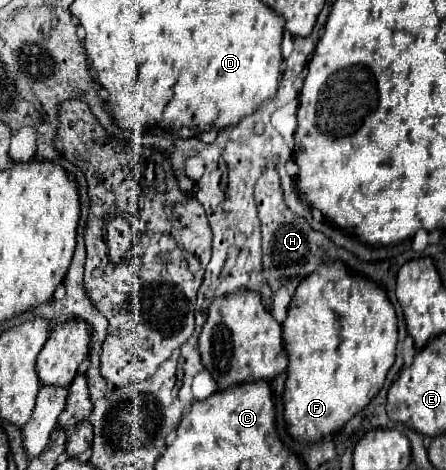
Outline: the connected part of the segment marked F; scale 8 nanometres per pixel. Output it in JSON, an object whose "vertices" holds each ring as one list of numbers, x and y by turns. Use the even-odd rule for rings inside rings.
{"vertices":[[332,262,332,264,322,264,308,280,300,282,300,288,296,288,296,294,292,296,292,302,288,306,288,318,282,324,284,328,284,342,286,342,286,352,288,352,288,378,286,378,286,388,284,388,284,418,288,422,288,432,300,440,300,442,318,442,334,432,334,428,342,428,356,412,360,412,368,402,380,392,384,386,386,374,390,366,394,364,394,354,396,354,396,342,398,342,398,318,396,318,396,308,388,300,386,292,376,284,370,282,368,278,354,276,350,268,344,266,344,262]]}

